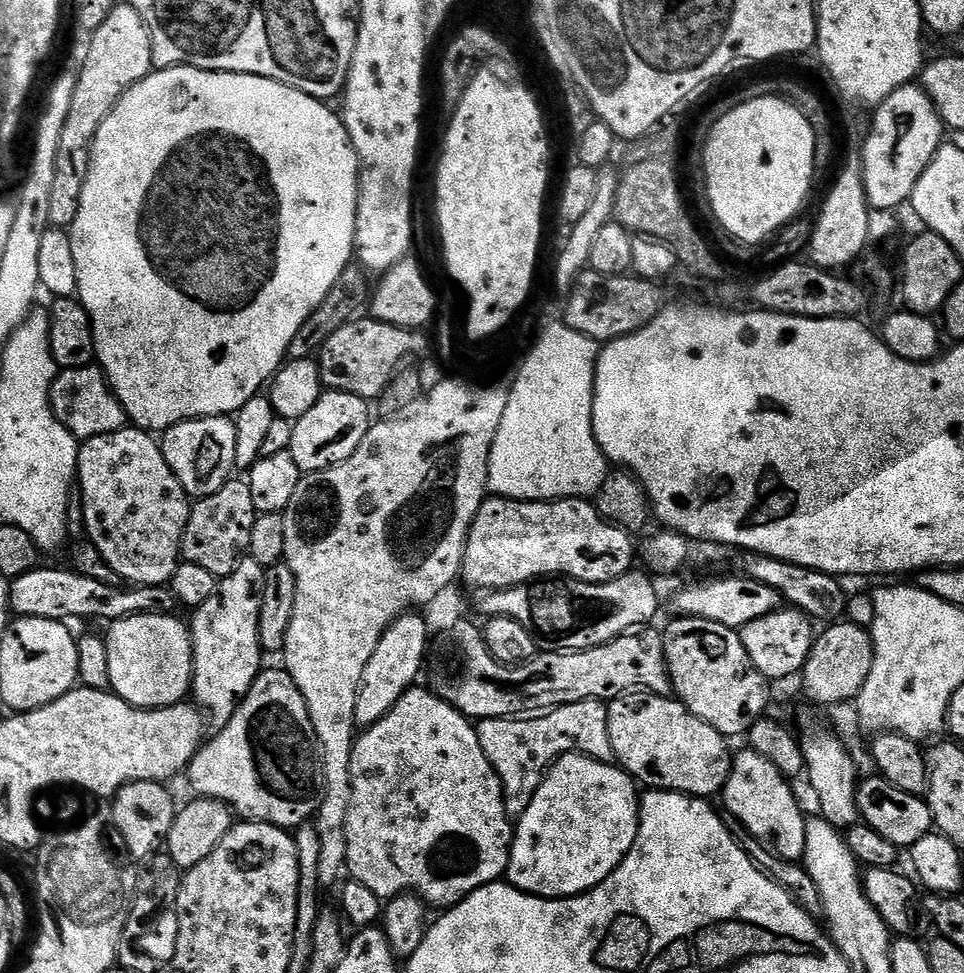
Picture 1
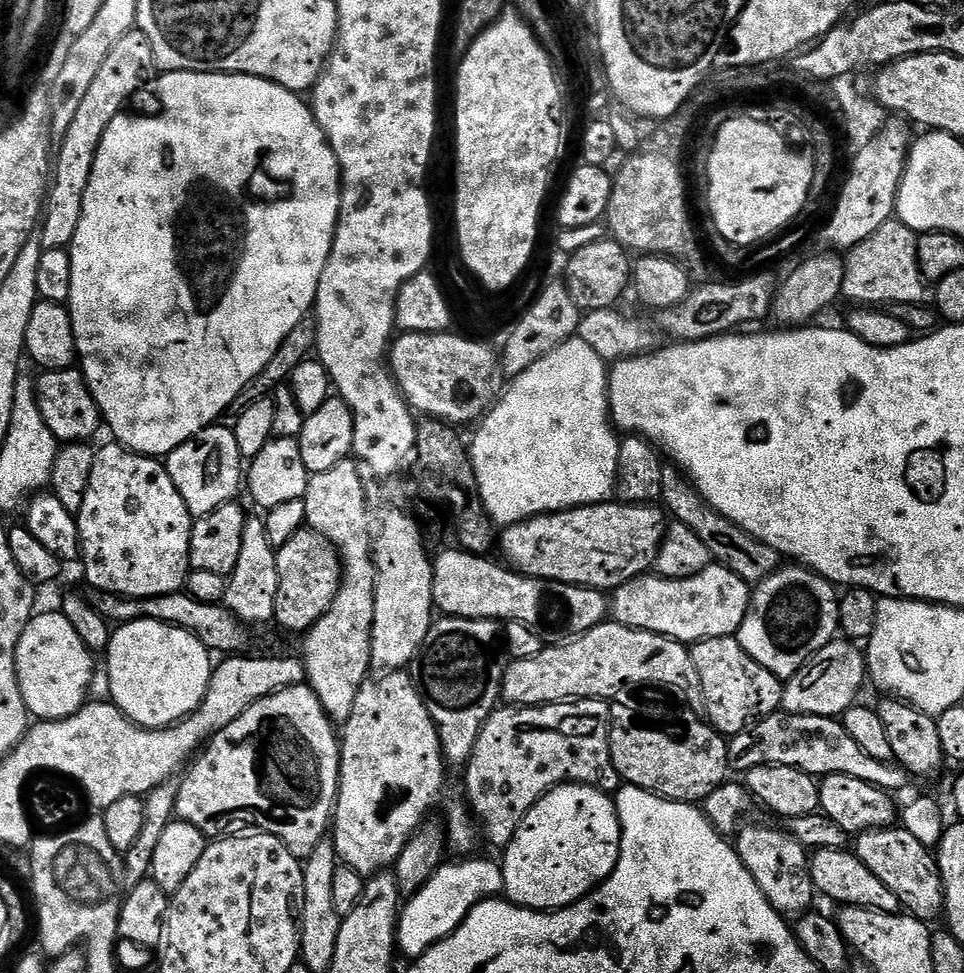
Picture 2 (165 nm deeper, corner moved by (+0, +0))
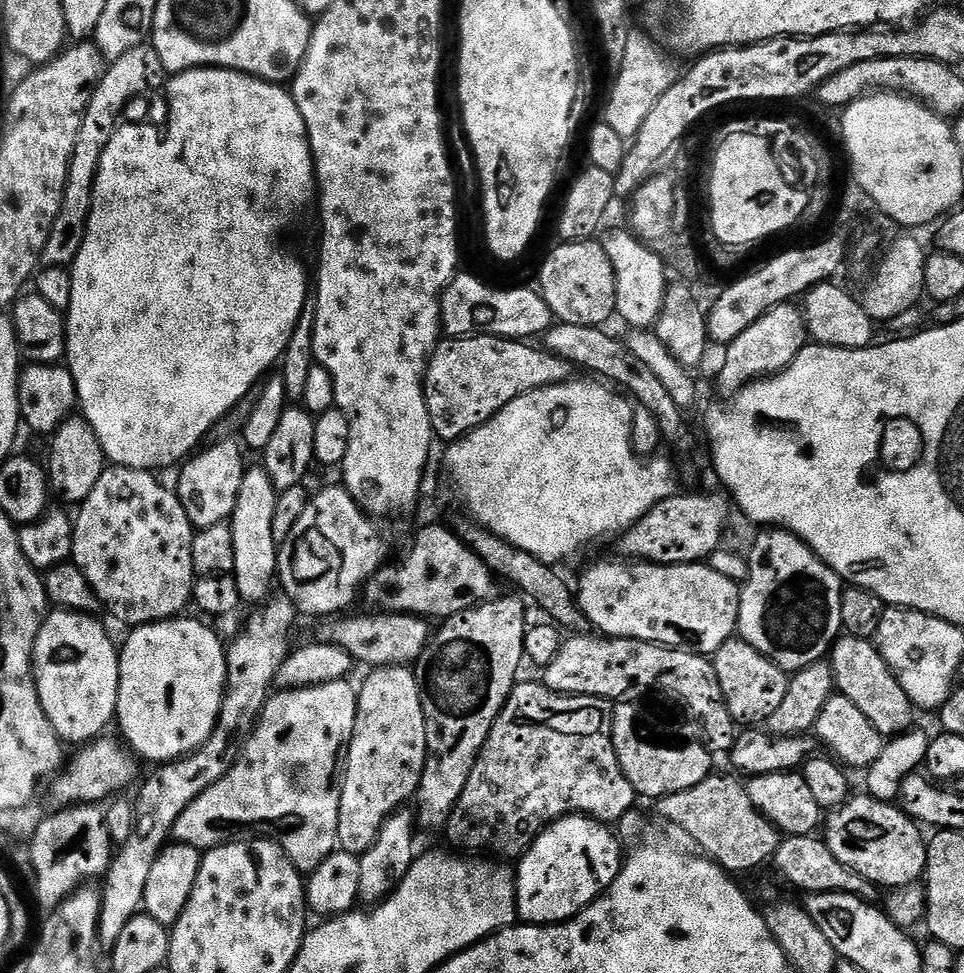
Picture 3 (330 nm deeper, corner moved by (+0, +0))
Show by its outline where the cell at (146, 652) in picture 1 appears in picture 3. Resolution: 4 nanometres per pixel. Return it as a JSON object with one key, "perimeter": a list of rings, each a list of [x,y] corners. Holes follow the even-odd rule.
{"perimeter":[[[184,619],[159,620],[157,624],[133,627],[129,631],[132,633],[128,641],[119,649],[120,689],[116,720],[127,747],[137,757],[140,755],[148,760],[156,760],[152,762],[179,760],[181,756],[201,748],[210,738],[222,706],[226,682],[225,641],[220,641],[215,630],[203,624],[203,619]]]}

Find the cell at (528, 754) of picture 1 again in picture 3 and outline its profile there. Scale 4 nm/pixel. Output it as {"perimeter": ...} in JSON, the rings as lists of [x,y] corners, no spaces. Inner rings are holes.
{"perimeter":[[[536,682],[536,684],[517,683],[510,694],[508,703],[498,714],[498,718],[482,746],[480,756],[470,774],[470,782],[466,782],[466,790],[462,790],[462,798],[458,798],[458,806],[454,806],[454,810],[448,816],[446,833],[448,832],[449,842],[453,844],[449,845],[464,854],[491,854],[493,857],[503,858],[508,862],[516,862],[528,851],[528,847],[540,837],[540,833],[548,825],[553,824],[556,820],[561,820],[564,816],[591,816],[593,820],[598,820],[601,824],[612,826],[628,812],[633,811],[637,807],[638,797],[634,786],[630,786],[630,782],[618,762],[618,754],[614,750],[612,741],[613,707],[613,701],[603,700],[597,696],[563,696],[561,692],[550,690],[542,682]]]}

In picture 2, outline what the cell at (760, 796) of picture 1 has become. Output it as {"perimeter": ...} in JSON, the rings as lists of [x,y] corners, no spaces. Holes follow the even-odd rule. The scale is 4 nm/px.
{"perimeter":[[[748,824],[735,833],[734,847],[738,858],[750,870],[754,882],[764,892],[772,907],[785,917],[792,918],[813,907],[812,875],[810,874],[810,852],[803,848],[787,831],[767,828],[764,824]]]}

